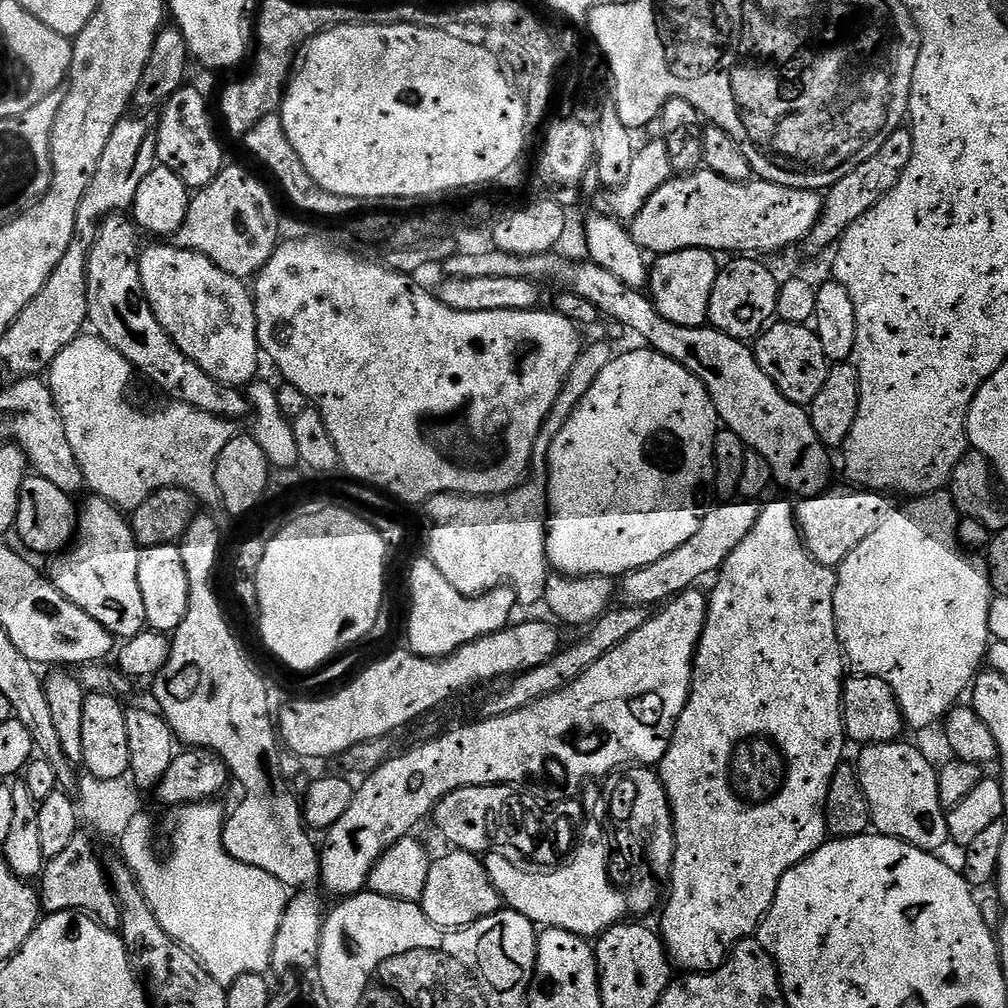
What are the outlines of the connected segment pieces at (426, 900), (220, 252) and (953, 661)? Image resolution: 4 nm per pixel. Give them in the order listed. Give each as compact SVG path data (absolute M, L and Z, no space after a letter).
M448 850L445 856L436 856L430 866L430 878L426 878L424 897L418 901L426 918L434 926L455 930L468 928L487 916L501 911L502 901L490 874L484 868L483 859L474 852Z
M225 166L210 186L189 199L186 222L176 231L174 244L210 258L226 274L252 278L270 262L281 240L280 212L267 186L244 168Z
M948 490L938 492L927 492L925 496L917 496L909 499L905 508L893 507L890 518L874 530L874 534L868 535L860 545L854 546L850 554L838 566L836 572L836 589L834 590L834 618L836 629L840 639L840 647L849 665L859 670L865 676L877 676L882 678L894 690L900 702L900 709L904 715L905 725L912 728L928 728L931 724L939 725L947 717L953 708L957 707L960 695L969 691L970 685L975 681L982 665L985 663L990 643L988 623L990 622L990 606L994 599L992 591L992 579L988 577L987 567L975 560L975 555L969 554L960 542L961 515L958 513L952 496Z

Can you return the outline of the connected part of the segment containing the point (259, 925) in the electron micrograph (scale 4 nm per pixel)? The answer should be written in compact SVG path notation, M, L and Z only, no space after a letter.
M201 802L199 804L185 804L179 809L180 812L176 816L176 829L172 832L172 853L165 860L160 860L160 856L156 853L156 848L152 845L152 820L147 814L135 816L128 827L120 837L119 855L132 872L136 873L136 880L140 884L142 894L146 898L146 902L150 906L150 910L154 910L154 918L158 918L158 922L162 926L162 930L166 930L166 934L170 934L170 938L174 938L184 948L189 948L192 953L200 960L200 965L214 977L219 984L225 986L233 984L234 981L242 974L250 974L260 969L268 970L272 967L272 951L274 950L274 938L278 934L278 926L282 922L282 914L286 910L290 896L284 887L284 883L280 881L274 874L266 874L266 870L258 870L258 866L247 864L241 860L235 860L228 853L224 845L224 822L226 819L226 808L220 802Z

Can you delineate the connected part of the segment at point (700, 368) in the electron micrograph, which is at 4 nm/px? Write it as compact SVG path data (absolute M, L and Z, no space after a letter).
M494 249L493 252L461 252L459 254L455 254L446 261L446 270L448 276L457 276L458 278L522 278L523 280L533 280L534 283L539 284L541 286L547 285L546 282L549 280L550 283L553 284L553 289L563 290L566 292L573 292L574 294L578 294L582 298L586 298L586 302L590 302L590 306L594 306L596 309L600 311L601 317L607 318L608 316L612 320L617 320L618 323L621 324L624 328L629 328L630 331L633 332L636 336L641 336L643 343L647 345L647 347L651 348L654 352L661 352L663 356L666 358L670 358L674 362L678 362L682 367L686 370L690 370L690 374L694 374L699 378L700 381L704 383L704 388L710 394L710 398L714 402L714 406L716 407L716 415L722 421L723 427L729 428L731 432L734 434L738 434L738 438L742 438L742 442L745 446L747 446L751 451L757 452L758 454L762 454L762 458L766 458L766 462L770 462L770 470L772 471L772 479L775 481L777 485L781 484L784 488L789 488L792 492L797 492L797 497L807 498L810 496L817 496L819 492L825 491L829 487L830 481L828 479L832 476L832 460L830 457L829 449L825 448L824 444L818 438L818 434L814 430L814 426L812 425L811 415L801 405L795 404L794 402L790 402L787 398L784 397L783 394L778 390L778 386L774 386L774 382L770 382L770 378L766 378L766 374L762 370L762 366L758 366L758 362L756 361L755 351L745 341L735 340L733 336L730 334L726 334L725 332L719 332L717 328L711 326L705 326L702 328L691 328L690 326L678 326L674 322L670 322L666 318L662 318L662 314L658 314L658 310L652 304L651 299L641 289L639 288L631 288L630 286L626 286L626 282L621 282L617 276L614 274L609 274L608 271L602 270L602 266L598 266L593 262L593 260L589 260L587 258L580 260L571 260L568 256L559 256L559 251L553 250L546 253L534 254L533 256L519 256L518 254L506 254L502 250Z

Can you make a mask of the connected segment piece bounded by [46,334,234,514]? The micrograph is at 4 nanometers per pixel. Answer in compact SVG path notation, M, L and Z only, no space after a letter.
M81 334L77 336L74 342L70 342L70 346L66 346L66 350L62 350L62 354L58 354L58 358L54 358L54 362L46 373L48 389L52 392L58 414L66 426L66 439L70 442L70 450L74 450L74 458L84 475L87 491L110 501L115 508L120 509L125 514L131 514L135 508L142 506L142 502L146 502L146 498L150 498L150 494L154 494L159 488L183 488L184 491L192 493L199 503L201 500L206 507L212 508L215 504L217 507L220 491L216 481L216 463L218 462L218 454L222 454L222 449L227 444L233 443L233 425L225 420L223 416L206 414L189 404L178 404L175 402L165 403L166 406L161 412L156 412L153 416L147 416L146 413L139 412L128 401L127 388L132 384L132 376L134 377L134 369L131 364L126 362L126 358L122 358L122 354L118 354L118 350L114 350L114 346L110 346L110 342L106 342L101 336L95 334Z

